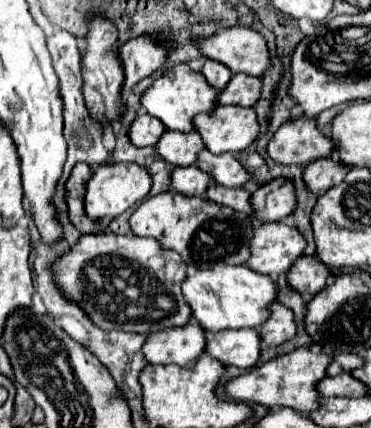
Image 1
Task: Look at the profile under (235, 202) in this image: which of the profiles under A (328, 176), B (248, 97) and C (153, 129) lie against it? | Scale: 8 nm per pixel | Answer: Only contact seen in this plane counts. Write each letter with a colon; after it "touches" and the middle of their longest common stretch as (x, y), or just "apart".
A: apart
B: apart
C: apart

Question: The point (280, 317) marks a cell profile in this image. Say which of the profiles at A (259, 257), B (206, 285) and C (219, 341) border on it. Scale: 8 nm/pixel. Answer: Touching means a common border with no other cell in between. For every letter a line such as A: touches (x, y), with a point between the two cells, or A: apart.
A: apart
B: touches (269, 313)
C: touches (260, 338)

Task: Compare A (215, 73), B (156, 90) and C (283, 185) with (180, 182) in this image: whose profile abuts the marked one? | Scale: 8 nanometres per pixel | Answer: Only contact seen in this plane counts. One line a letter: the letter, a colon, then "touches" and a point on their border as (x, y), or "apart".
A: apart
B: apart
C: apart

